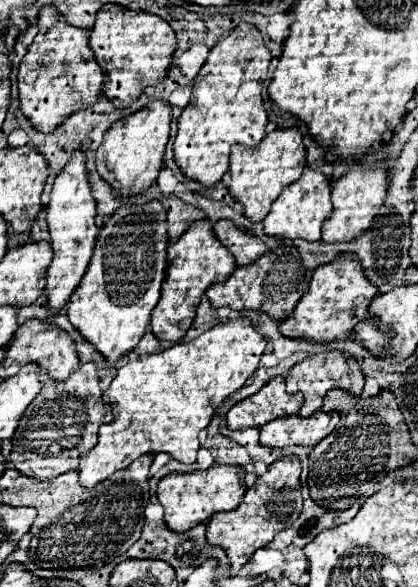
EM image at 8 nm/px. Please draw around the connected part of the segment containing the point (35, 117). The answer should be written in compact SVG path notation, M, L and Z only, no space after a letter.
M59 16L39 22L41 30L19 66L19 102L23 114L35 128L51 132L51 128L63 122L71 112L89 108L101 96L105 72L89 48L89 30L75 28Z

